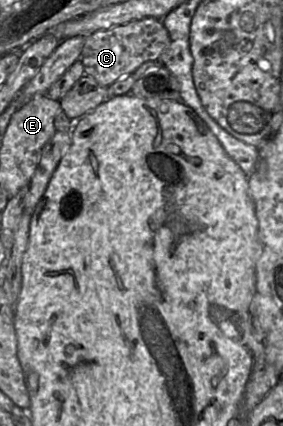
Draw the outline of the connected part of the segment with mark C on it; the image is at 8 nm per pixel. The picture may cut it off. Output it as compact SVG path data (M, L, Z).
M148 17L98 30L86 36L79 60L83 65L84 74L108 87L119 78L132 74L144 62L159 59L168 44L168 32L161 19Z

